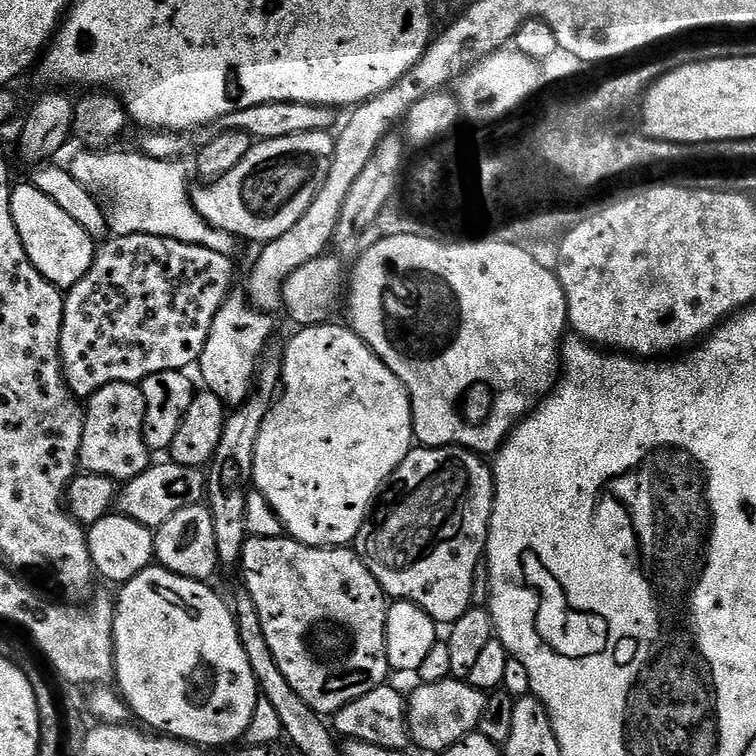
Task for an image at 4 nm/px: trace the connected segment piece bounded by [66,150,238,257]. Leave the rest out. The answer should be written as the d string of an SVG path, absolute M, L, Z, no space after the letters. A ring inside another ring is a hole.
M90 152L80 153L66 164L68 172L89 188L97 197L106 201L108 226L112 236L150 234L202 246L223 256L235 257L237 237L226 230L218 230L198 214L192 205L188 172L176 160L150 158L144 152Z

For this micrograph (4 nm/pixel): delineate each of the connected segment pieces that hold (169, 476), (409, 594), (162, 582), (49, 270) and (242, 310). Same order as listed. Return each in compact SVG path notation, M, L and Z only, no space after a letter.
M171 460L153 463L138 478L127 481L117 495L117 509L150 529L158 529L188 505L201 503L207 491L207 479L201 469L184 467Z
M423 446L413 447L412 453L407 456L403 462L398 466L398 470L393 472L390 483L383 489L382 495L379 497L378 503L375 505L374 511L369 515L368 519L364 521L364 525L358 530L354 541L354 551L360 560L368 567L370 574L374 574L374 578L380 583L381 588L393 601L409 600L411 604L418 605L422 610L426 610L426 614L430 614L430 618L435 620L437 625L451 626L458 618L462 618L462 614L466 614L469 608L473 607L471 600L471 587L474 579L474 566L478 566L485 559L486 549L488 546L488 527L490 526L490 518L492 517L492 503L494 502L494 494L496 493L496 486L492 478L492 469L487 463L483 464L481 457L475 452L470 452L466 448L457 448L449 446L447 448L425 448Z
M150 566L119 589L114 618L114 680L120 683L118 692L124 703L134 716L149 724L149 729L209 749L219 744L231 745L236 742L231 740L239 736L241 739L247 733L258 699L254 670L250 670L250 658L246 658L246 650L242 650L238 638L236 613L212 586L202 580L182 578L159 566Z
M24 182L13 187L10 214L14 214L14 226L18 226L18 238L22 238L27 257L47 281L66 292L85 277L93 264L96 242L66 210L59 209L31 182Z
M229 295L223 306L218 310L218 314L210 326L210 338L206 338L206 346L202 350L198 361L200 376L204 379L203 387L207 391L214 393L225 406L240 404L252 393L260 361L269 347L268 339L272 336L273 317L267 312L257 312L255 308L246 303L243 295L236 295Z

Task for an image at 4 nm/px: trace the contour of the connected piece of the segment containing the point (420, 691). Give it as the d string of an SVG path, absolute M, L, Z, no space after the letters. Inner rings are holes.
M449 678L438 682L417 683L408 701L408 735L413 745L425 748L428 752L442 754L454 746L464 736L477 731L479 719L488 697L481 689L474 687L467 680Z

